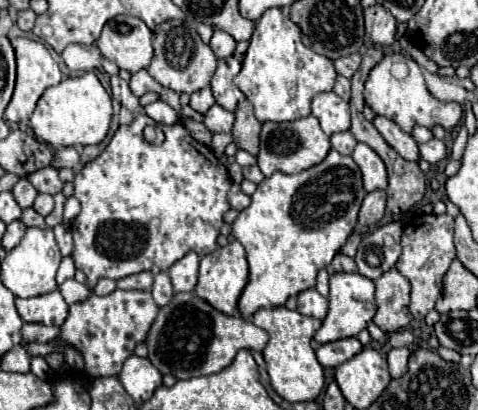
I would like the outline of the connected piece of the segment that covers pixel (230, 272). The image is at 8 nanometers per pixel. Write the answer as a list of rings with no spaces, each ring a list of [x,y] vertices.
[[[235,240],[223,248],[221,246],[215,248],[211,254],[201,258],[199,282],[197,282],[195,294],[199,294],[199,298],[203,298],[211,306],[215,306],[219,312],[233,316],[233,314],[237,314],[237,300],[239,300],[241,290],[247,284],[247,276],[249,276],[249,268],[247,268],[247,260],[245,260],[245,250],[243,250],[241,242]]]

